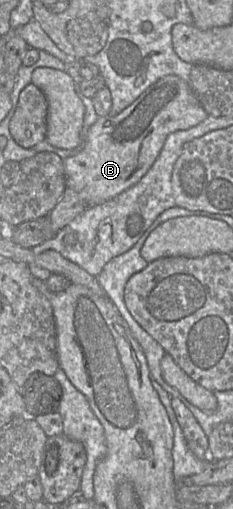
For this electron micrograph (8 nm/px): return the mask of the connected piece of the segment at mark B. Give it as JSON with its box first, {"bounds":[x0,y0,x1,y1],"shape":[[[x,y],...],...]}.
{"bounds":[63,75,207,208],"shape":[[[177,75],[164,76],[119,114],[97,119],[88,130],[84,148],[63,160],[66,186],[78,194],[87,208],[113,199],[147,173],[169,134],[194,127],[207,117],[188,81]]]}

